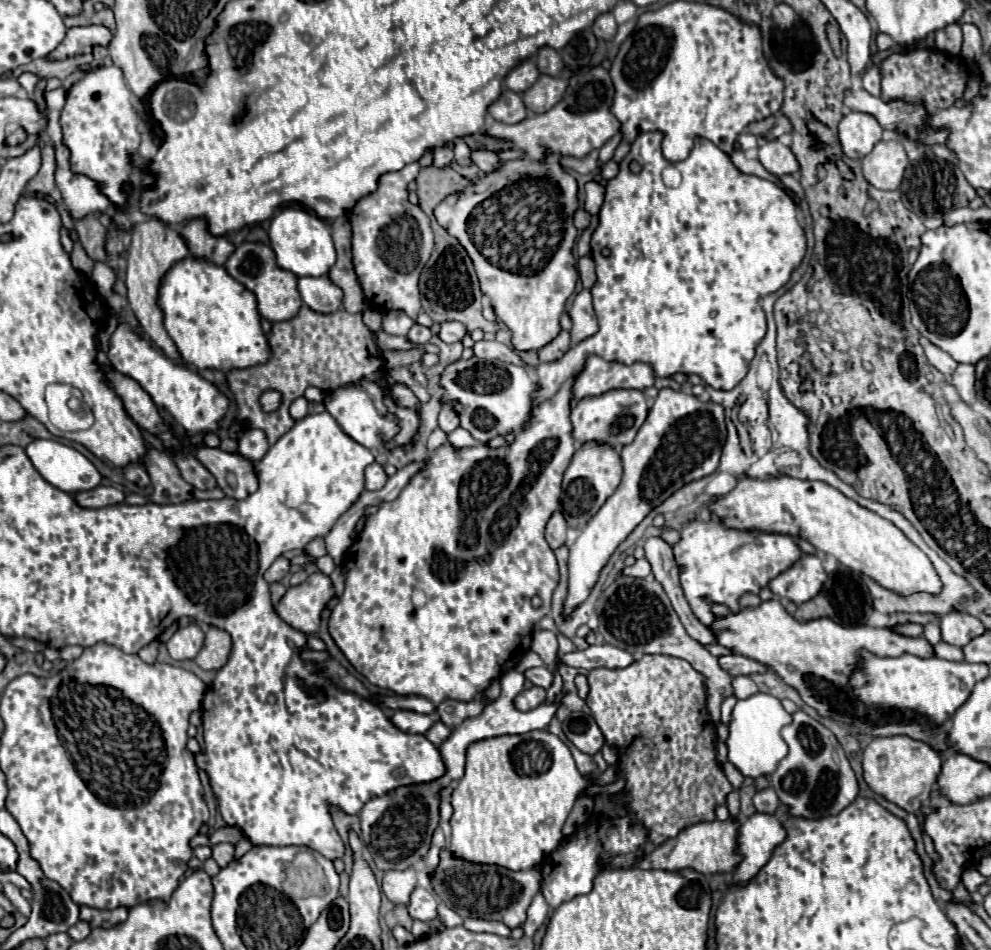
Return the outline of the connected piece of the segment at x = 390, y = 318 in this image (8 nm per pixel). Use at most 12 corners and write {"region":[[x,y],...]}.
{"region":[[388,310],[382,330],[406,336],[414,320],[402,310]]}

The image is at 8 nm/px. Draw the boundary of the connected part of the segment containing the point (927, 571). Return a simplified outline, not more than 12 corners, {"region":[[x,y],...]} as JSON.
{"region":[[746,476],[728,528],[800,536],[894,594],[936,596],[932,562],[828,484]]}

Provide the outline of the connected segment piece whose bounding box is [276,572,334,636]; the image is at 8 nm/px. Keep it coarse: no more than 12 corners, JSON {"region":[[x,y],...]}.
{"region":[[318,572],[290,586],[276,604],[288,626],[310,636],[332,596]]}

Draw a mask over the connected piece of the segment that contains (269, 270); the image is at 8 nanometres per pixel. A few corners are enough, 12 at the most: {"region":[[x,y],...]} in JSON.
{"region":[[242,242],[224,268],[254,292],[270,322],[290,320],[302,300],[298,278],[274,250]]}

